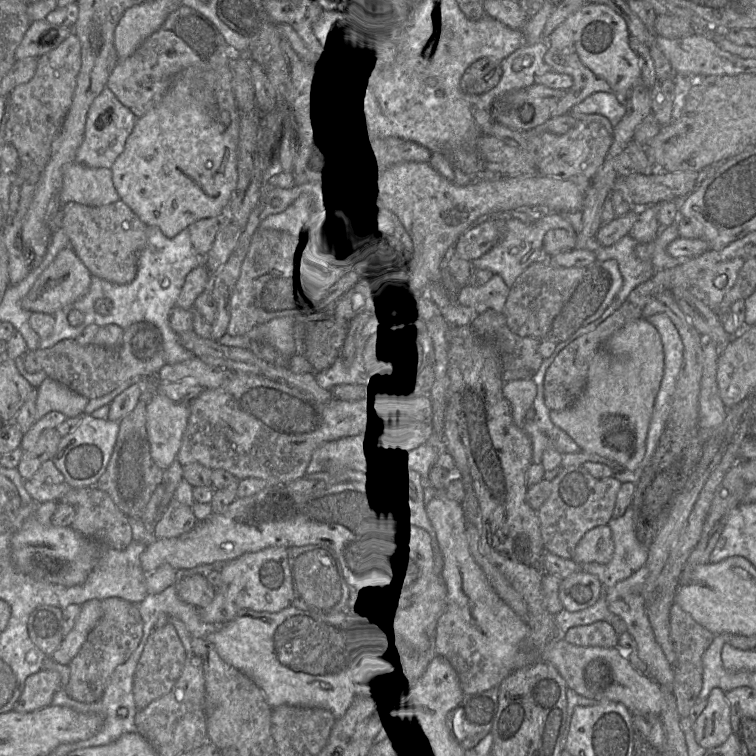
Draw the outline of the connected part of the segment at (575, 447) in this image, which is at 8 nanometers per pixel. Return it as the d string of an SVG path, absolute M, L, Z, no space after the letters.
M599 319L592 325L582 328L567 340L562 341L552 355L543 359L538 371L532 377L537 385L537 394L532 405L535 408L535 416L531 420L526 420L521 428L531 439L532 462L534 463L541 463L543 452L546 449L555 449L562 455L584 451L565 431L551 421L550 409L544 401L544 378L548 367L561 350L578 337L594 331L602 322L603 320Z

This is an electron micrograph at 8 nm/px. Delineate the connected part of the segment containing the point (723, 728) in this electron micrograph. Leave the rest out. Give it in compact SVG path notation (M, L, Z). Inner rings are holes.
M713 688L707 705L693 726L696 742L706 750L722 745L733 732L730 721L730 705L725 692Z

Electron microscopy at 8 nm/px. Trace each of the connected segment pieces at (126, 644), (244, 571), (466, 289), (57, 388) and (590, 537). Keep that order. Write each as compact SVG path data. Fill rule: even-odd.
M114 597L101 600L101 606L101 619L68 665L70 678L65 691L70 698L82 703L96 702L102 697L116 667L131 656L143 636L143 621L138 604Z
M268 547L245 553L219 567L220 584L213 600L199 609L202 621L222 625L232 620L240 611L254 610L275 613L291 605L294 599L292 576L288 564L287 548Z
M497 274L484 285L473 287L465 285L458 291L455 301L471 307L477 314L487 310L502 312L505 307L510 288L504 279Z
M47 377L38 388L35 422L53 411L73 418L83 414L88 403L86 397Z
M608 524L599 525L582 537L577 544L572 560L576 563L608 563L614 554L612 530Z

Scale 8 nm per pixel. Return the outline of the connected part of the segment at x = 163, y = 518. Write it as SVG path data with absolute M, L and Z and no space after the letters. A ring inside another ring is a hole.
M173 498L155 524L153 535L155 539L178 537L192 530L197 523L191 507Z

